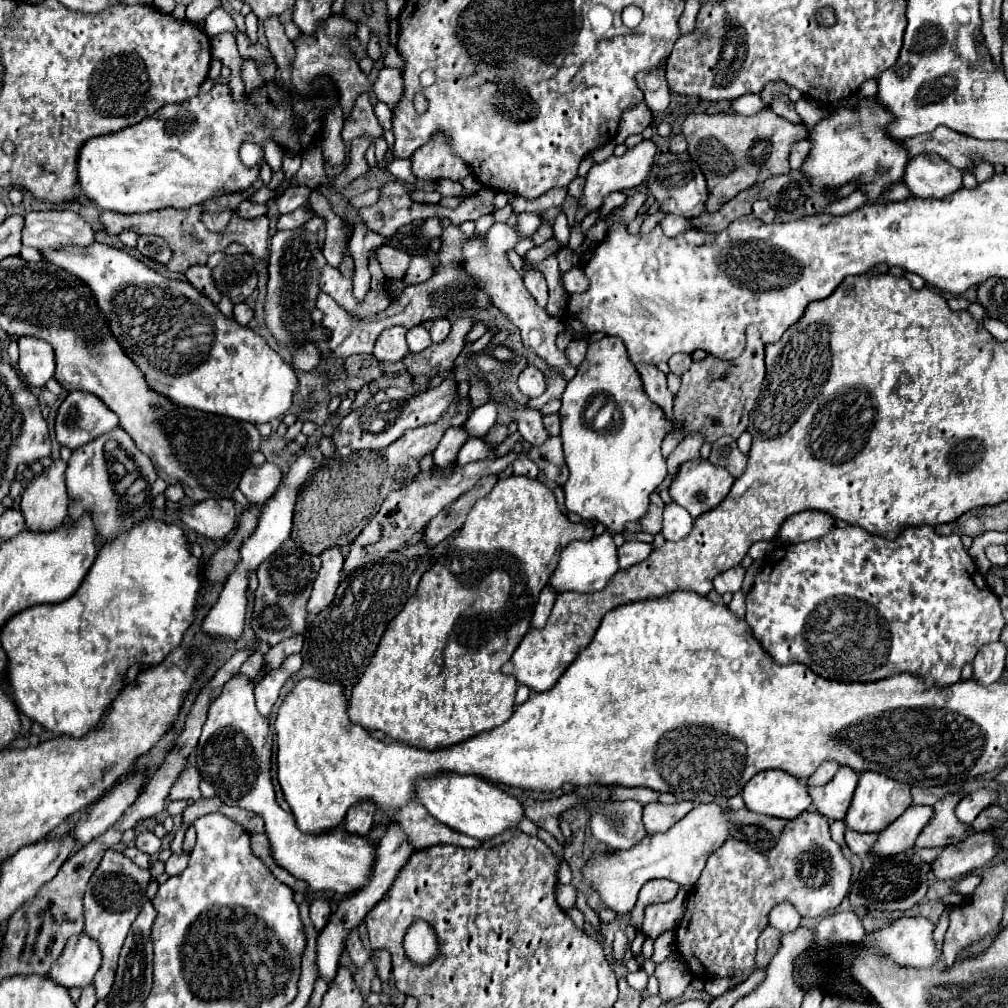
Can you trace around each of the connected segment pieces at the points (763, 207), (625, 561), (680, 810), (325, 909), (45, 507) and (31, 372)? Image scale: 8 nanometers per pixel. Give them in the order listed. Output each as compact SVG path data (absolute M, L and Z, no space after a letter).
M756 201L754 207L752 207L752 213L754 213L754 217L760 219L762 223L772 223L774 217L776 217L776 213L774 213L774 209L768 205L768 201Z
M626 541L620 549L618 549L618 559L620 559L620 569L628 569L636 563L642 563L644 559L648 559L648 555L652 553L654 545L652 543L642 543L642 541Z
M680 801L676 805L664 805L664 803L650 803L650 805L646 805L644 807L644 815L642 815L642 823L646 827L646 833L648 835L666 833L692 807L694 807L692 801Z
M318 899L318 901L312 901L310 903L310 919L312 919L312 923L314 923L314 927L318 931L324 929L328 917L330 917L330 905L326 901L320 901Z
M56 461L50 469L44 469L24 491L20 499L20 511L26 521L26 529L34 533L56 531L66 521L68 495L64 485L66 463Z
M24 337L18 339L20 345L20 373L24 381L30 387L42 389L54 375L54 351L48 347L48 343L42 343L40 339Z

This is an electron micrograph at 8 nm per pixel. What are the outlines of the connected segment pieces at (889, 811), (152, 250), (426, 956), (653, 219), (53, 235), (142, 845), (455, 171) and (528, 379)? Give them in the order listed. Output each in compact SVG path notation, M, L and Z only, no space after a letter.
M860 773L858 787L854 791L854 799L850 803L850 809L846 813L846 827L860 831L860 833L878 833L884 827L888 827L898 815L902 815L912 805L912 793L906 785L888 779L880 773Z
M142 235L138 237L136 249L144 255L150 257L158 263L168 263L172 259L172 251L168 247L168 243L162 237L150 237L150 235Z
M422 919L414 921L404 935L404 951L410 963L430 965L440 955L440 943L434 929Z
M657 211L656 213L652 215L648 215L640 229L640 233L648 233L650 232L660 221L665 218L667 213L664 213L662 211Z
M32 211L26 215L22 245L34 249L56 249L60 245L90 247L94 231L74 211Z
M152 831L138 833L138 837L136 837L134 843L136 843L136 849L138 851L148 853L148 855L156 855L160 851L160 839Z
M432 139L412 155L412 173L422 179L436 183L440 179L450 179L462 183L466 175L470 175L468 167L456 159L448 147L444 147L444 139Z
M528 365L520 377L518 377L518 387L524 395L528 395L529 399L540 397L546 389L546 383L544 383L544 373L540 373L538 369L534 369L532 365Z

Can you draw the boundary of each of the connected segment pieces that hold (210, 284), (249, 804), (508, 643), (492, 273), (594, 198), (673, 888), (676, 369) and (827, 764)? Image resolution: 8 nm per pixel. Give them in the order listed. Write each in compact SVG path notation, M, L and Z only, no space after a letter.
M194 265L190 269L186 269L186 279L200 291L204 293L206 297L210 297L214 303L220 301L220 291L216 289L214 285L214 279L212 279L212 271L208 265Z
M234 675L224 685L222 693L212 701L196 745L196 767L202 779L216 789L224 803L264 817L274 861L288 869L296 879L306 881L310 891L350 895L364 889L374 873L376 845L370 843L370 839L348 835L344 827L338 827L332 835L304 835L296 827L292 813L282 811L274 799L274 787L270 781L274 735L268 725L268 719L258 713L254 703L254 681L246 675Z
M506 477L500 479L494 489L482 497L480 501L474 503L474 507L470 509L464 527L460 529L460 535L450 541L450 547L446 551L446 555L442 555L428 571L426 575L422 575L418 591L408 599L408 603L404 605L404 609L392 619L392 623L388 623L380 645L370 661L370 665L366 667L364 675L360 677L360 681L354 685L352 695L350 695L350 707L348 707L348 715L352 721L358 721L366 731L384 731L388 737L392 737L394 741L418 747L418 749L426 749L426 751L438 751L438 749L446 749L452 745L458 745L466 739L472 739L484 731L492 731L494 727L502 725L510 715L512 715L512 707L514 707L514 695L518 689L518 683L512 681L510 675L502 675L500 667L512 657L512 653L516 651L518 643L522 641L522 637L526 635L526 631L532 627L532 615L534 615L534 607L536 607L536 599L542 591L542 587L550 581L550 577L556 571L556 565L560 561L560 553L564 551L566 545L570 545L572 541L590 541L594 537L594 529L590 529L584 523L572 523L568 517L564 517L556 505L554 493L550 487L546 487L544 483L540 483L538 479L530 479L530 477Z
M518 213L518 223L514 229L506 223L494 223L484 233L482 239L476 237L476 239L468 239L462 243L462 269L474 279L476 287L490 297L492 305L500 313L504 313L516 329L520 329L524 347L534 351L542 359L546 359L546 363L556 367L560 373L564 373L566 379L572 379L576 375L576 369L566 361L564 353L558 351L554 343L556 335L564 329L562 321L558 317L548 317L548 313L536 305L534 297L528 293L528 289L522 283L522 275L510 265L508 255L506 255L510 249L514 249L520 243L520 239L532 237L536 229L540 227L540 223L542 223L540 213Z
M642 141L636 147L628 149L622 157L610 155L606 161L594 163L592 169L586 175L586 185L582 189L582 195L576 199L576 207L586 209L586 211L596 211L596 209L600 209L606 195L610 195L614 191L624 191L624 189L638 187L648 177L648 169L654 161L654 153L656 153L656 145L652 141Z
M652 879L652 881L648 881L642 887L642 891L638 895L638 903L636 903L634 911L632 911L632 921L636 923L636 927L640 927L642 917L644 917L644 909L648 905L672 899L672 895L676 895L678 889L680 887L676 883L672 883L672 881L668 881L668 879Z
M674 355L674 357L670 357L668 367L670 367L670 373L674 373L674 375L682 377L682 375L684 375L684 371L690 367L690 363L692 363L690 355Z
M824 761L818 769L816 769L816 773L808 779L808 783L816 783L816 785L824 785L824 783L828 783L832 777L834 777L834 773L838 771L838 763L834 763L834 761Z

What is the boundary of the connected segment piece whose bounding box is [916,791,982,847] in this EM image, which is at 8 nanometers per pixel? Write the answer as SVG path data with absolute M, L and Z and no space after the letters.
M954 791L954 793L944 795L934 805L934 815L932 815L930 823L922 829L920 837L916 839L916 847L956 845L956 843L964 843L972 835L982 833L982 831L974 831L970 825L962 823L954 815L954 809L962 797L964 797L964 791Z

